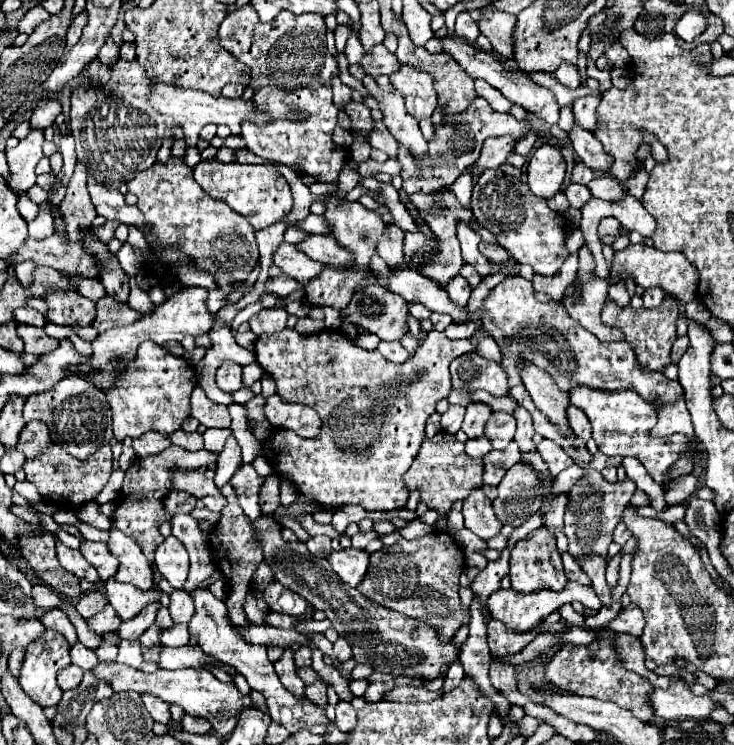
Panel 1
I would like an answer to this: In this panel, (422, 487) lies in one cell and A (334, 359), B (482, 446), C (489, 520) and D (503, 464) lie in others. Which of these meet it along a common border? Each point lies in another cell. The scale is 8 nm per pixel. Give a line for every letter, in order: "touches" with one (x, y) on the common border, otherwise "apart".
A: touches (409, 467)
B: touches (469, 455)
C: touches (470, 490)
D: touches (482, 471)

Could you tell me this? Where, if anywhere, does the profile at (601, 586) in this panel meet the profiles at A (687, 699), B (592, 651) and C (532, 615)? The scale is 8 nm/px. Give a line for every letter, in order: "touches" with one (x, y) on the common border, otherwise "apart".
A: apart
B: apart
C: touches (596, 594)

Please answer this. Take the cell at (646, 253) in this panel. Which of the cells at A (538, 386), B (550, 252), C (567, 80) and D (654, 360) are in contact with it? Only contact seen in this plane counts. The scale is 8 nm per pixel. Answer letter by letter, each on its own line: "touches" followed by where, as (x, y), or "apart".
A: apart
B: apart
C: apart
D: touches (674, 299)

